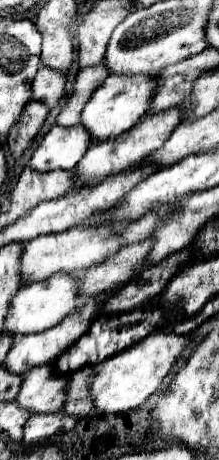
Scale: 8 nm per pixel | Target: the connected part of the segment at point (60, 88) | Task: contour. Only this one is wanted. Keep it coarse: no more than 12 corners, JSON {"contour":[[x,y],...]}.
{"contour":[[41,68],[33,98],[55,108],[67,94],[67,74]]}

